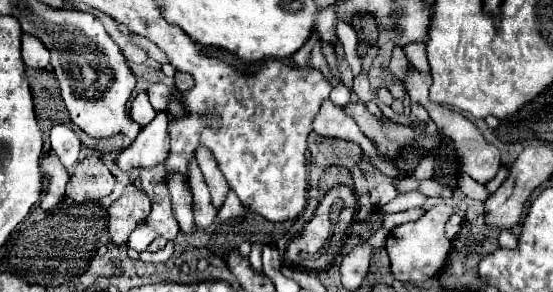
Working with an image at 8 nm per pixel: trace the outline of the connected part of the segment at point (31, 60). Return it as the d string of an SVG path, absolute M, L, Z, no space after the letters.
M23 33L21 37L21 53L23 53L23 61L27 67L33 69L45 69L49 67L49 49L33 35Z

